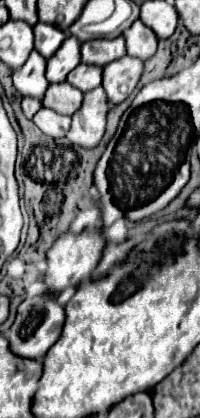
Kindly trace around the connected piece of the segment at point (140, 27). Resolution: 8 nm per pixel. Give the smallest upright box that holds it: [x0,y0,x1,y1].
[124,20,158,60]

